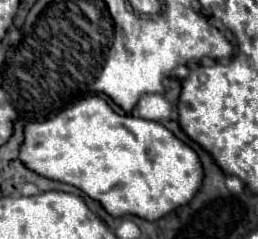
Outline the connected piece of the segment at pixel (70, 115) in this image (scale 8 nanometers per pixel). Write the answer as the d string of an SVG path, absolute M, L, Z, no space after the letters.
M90 95L74 103L72 107L66 107L52 119L26 123L18 157L30 171L46 179L78 187L114 217L136 215L140 219L156 221L172 209L186 205L202 185L202 165L192 147L176 139L164 125L156 121L116 115L110 105L96 95Z

